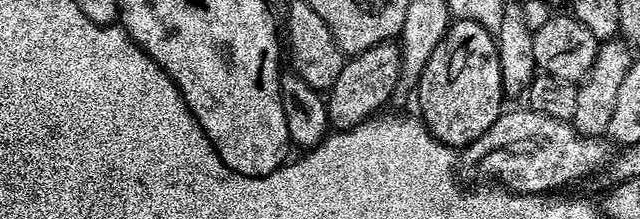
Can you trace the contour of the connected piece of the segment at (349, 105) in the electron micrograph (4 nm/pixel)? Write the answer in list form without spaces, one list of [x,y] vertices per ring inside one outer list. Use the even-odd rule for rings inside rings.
[[[394,42],[379,43],[373,49],[365,49],[360,55],[352,55],[344,62],[337,81],[325,95],[327,122],[332,128],[346,129],[364,123],[376,113],[382,112],[387,98],[400,86],[400,48]]]

